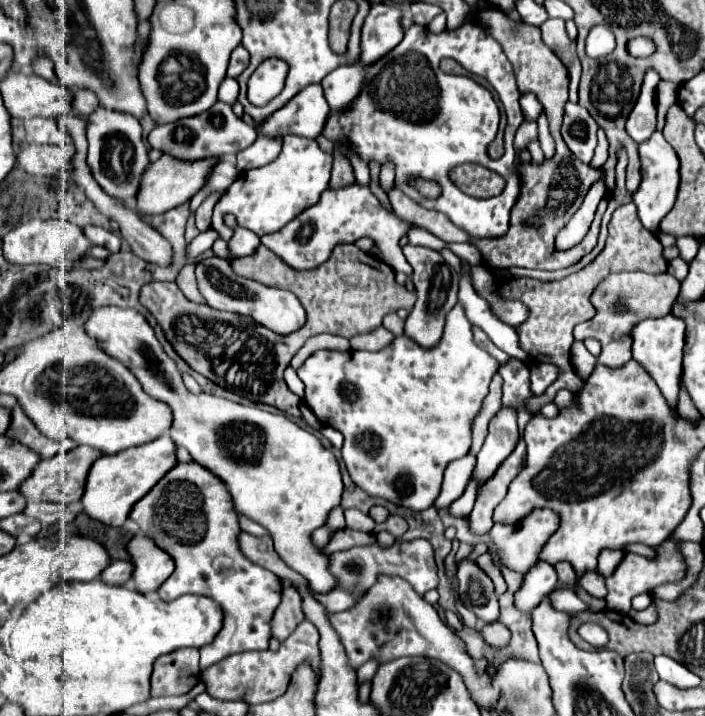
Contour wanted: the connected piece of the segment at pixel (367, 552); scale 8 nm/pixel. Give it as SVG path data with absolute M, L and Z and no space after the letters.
M426 540L394 542L392 546L380 546L380 542L374 542L372 546L356 546L352 550L334 552L330 556L330 570L338 578L338 588L348 588L354 592L360 592L360 590L368 592L380 574L392 574L392 576L406 578L420 596L424 596L424 592L428 592L430 588L438 586L434 550L430 542Z

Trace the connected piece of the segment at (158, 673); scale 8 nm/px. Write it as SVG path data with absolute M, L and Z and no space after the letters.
M182 648L156 660L152 672L152 696L186 694L200 682L198 650Z

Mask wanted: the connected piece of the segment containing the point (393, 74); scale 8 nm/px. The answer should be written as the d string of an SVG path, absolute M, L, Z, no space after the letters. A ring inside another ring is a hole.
M466 22L456 30L432 34L426 32L424 26L414 24L406 30L404 40L390 54L368 68L366 84L352 108L342 114L330 114L322 134L332 142L346 136L364 162L392 160L396 164L396 186L420 206L444 212L472 238L498 238L508 230L510 208L520 192L520 176L514 168L512 146L514 134L524 120L518 98L520 92L516 88L512 64L508 62L502 46L490 38L482 26ZM442 58L452 58L468 72L484 76L498 92L508 118L502 158L492 160L486 152L486 146L494 140L500 122L500 112L492 94L471 77L444 74L440 70ZM432 112L436 112L433 117ZM462 162L482 164L498 172L506 180L502 194L486 200L462 194L462 190L458 190L448 178L448 172ZM410 178L434 180L440 186L440 196L426 198L410 186Z

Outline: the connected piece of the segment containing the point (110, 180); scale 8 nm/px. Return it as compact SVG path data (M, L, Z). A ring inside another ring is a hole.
M98 108L90 116L88 124L88 166L94 180L104 188L104 192L118 200L132 200L140 190L140 178L150 164L148 148L142 144L142 128L140 122L122 112L112 112L106 108Z

